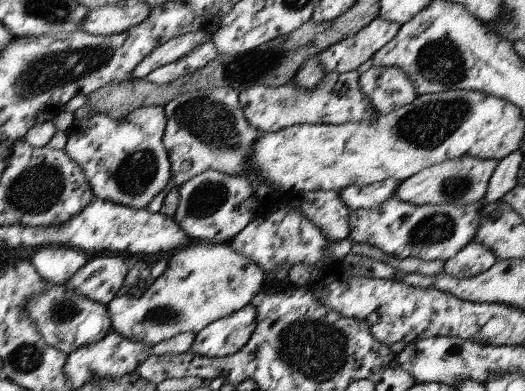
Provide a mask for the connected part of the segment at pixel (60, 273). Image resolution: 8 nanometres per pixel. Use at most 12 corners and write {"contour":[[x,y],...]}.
{"contour":[[46,245],[31,263],[49,284],[68,279],[89,263],[76,248]]}

